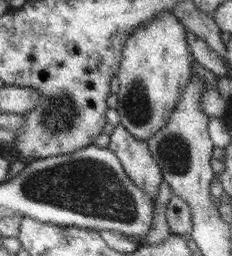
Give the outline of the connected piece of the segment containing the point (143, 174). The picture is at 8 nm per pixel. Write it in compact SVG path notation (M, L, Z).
M122 125L114 127L108 148L120 159L131 181L156 200L158 187L163 182L160 166L153 159L144 140L134 138Z

